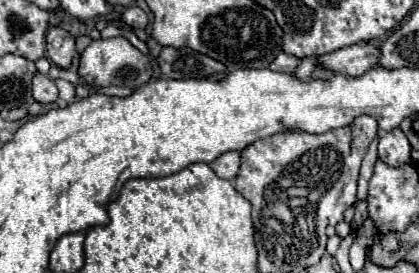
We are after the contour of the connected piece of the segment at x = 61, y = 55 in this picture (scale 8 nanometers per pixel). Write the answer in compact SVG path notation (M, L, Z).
M60 27L48 29L48 33L46 33L46 55L54 65L66 69L72 63L74 51L76 51L74 37L68 31L64 31Z

